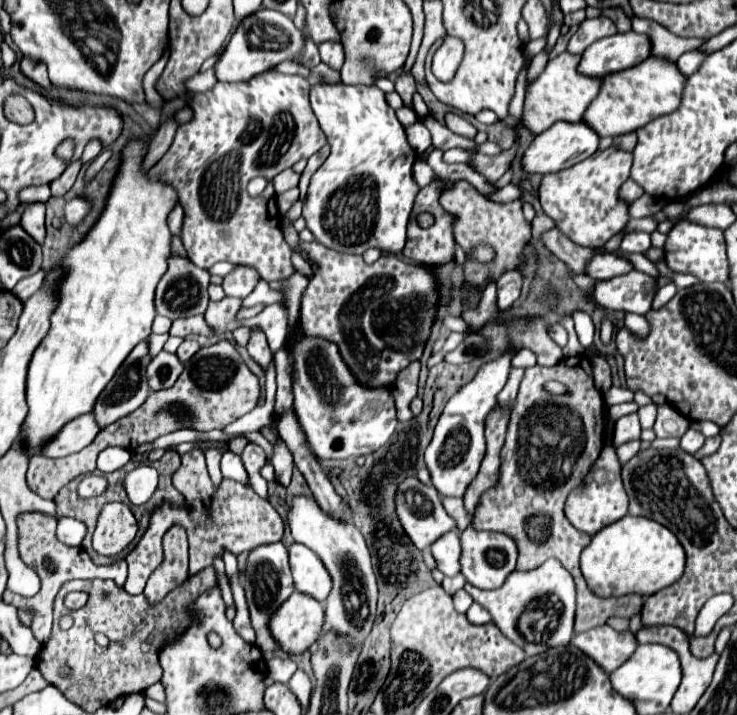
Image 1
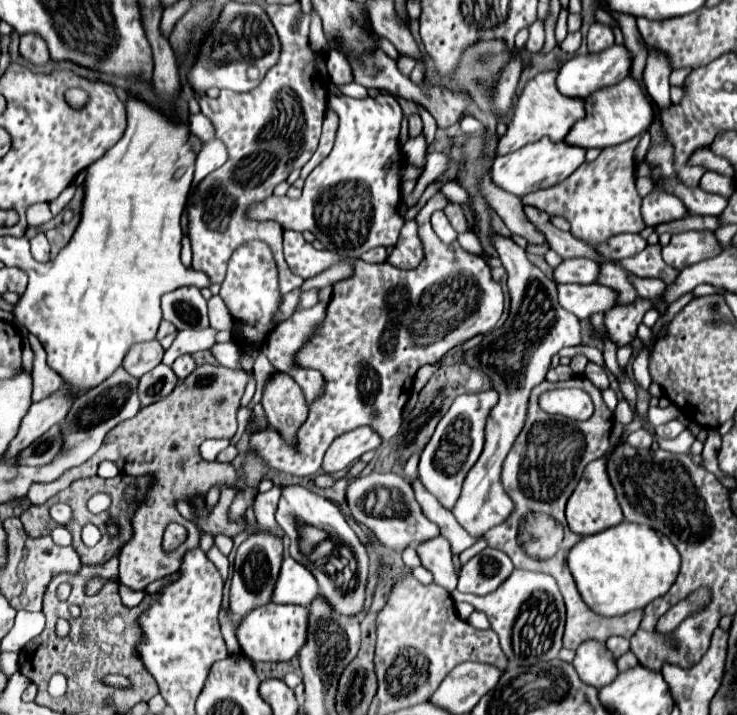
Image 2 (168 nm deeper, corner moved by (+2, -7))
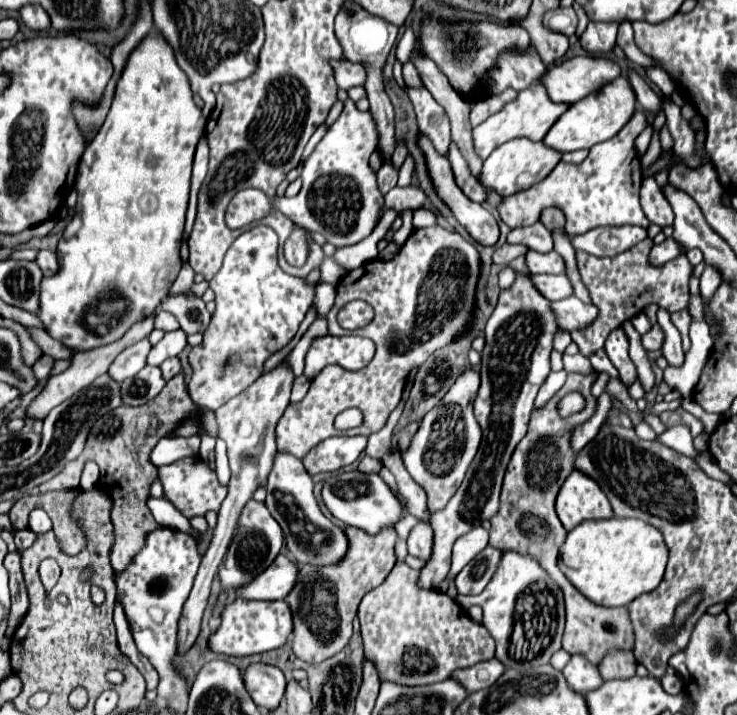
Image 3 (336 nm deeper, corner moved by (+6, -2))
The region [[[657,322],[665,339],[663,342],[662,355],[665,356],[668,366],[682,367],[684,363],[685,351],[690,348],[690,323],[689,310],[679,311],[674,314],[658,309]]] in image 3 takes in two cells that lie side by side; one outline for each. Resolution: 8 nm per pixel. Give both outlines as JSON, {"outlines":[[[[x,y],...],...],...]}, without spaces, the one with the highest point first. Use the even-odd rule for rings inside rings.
{"outlines":[[[[658,309],[657,322],[662,331],[664,331],[665,339],[663,342],[662,355],[665,356],[668,366],[682,367],[684,363],[685,350],[682,349],[682,338],[679,330],[675,328],[670,319],[670,313],[664,309]]],[[[689,310],[679,311],[674,314],[670,314],[671,322],[675,325],[675,328],[679,330],[679,334],[682,338],[682,349],[685,351],[690,348],[691,340],[690,340],[690,323],[691,317]]]]}

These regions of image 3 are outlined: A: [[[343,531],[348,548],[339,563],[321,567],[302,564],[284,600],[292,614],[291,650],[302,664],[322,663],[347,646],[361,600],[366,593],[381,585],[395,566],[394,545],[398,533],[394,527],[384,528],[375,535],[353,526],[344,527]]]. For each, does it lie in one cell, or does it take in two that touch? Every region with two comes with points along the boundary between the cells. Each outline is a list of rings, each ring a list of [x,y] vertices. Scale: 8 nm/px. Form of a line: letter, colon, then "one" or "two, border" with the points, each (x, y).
A: one

